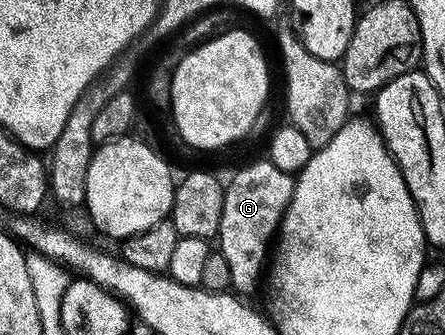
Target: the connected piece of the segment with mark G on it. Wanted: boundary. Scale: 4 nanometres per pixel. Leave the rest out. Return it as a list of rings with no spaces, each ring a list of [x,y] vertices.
[[[260,158],[253,164],[238,169],[233,174],[232,181],[227,181],[218,233],[218,251],[225,256],[226,263],[230,266],[231,287],[241,297],[248,298],[259,284],[261,287],[266,261],[270,256],[270,245],[277,235],[295,186],[293,173],[278,170],[278,166],[274,166],[267,158]]]

